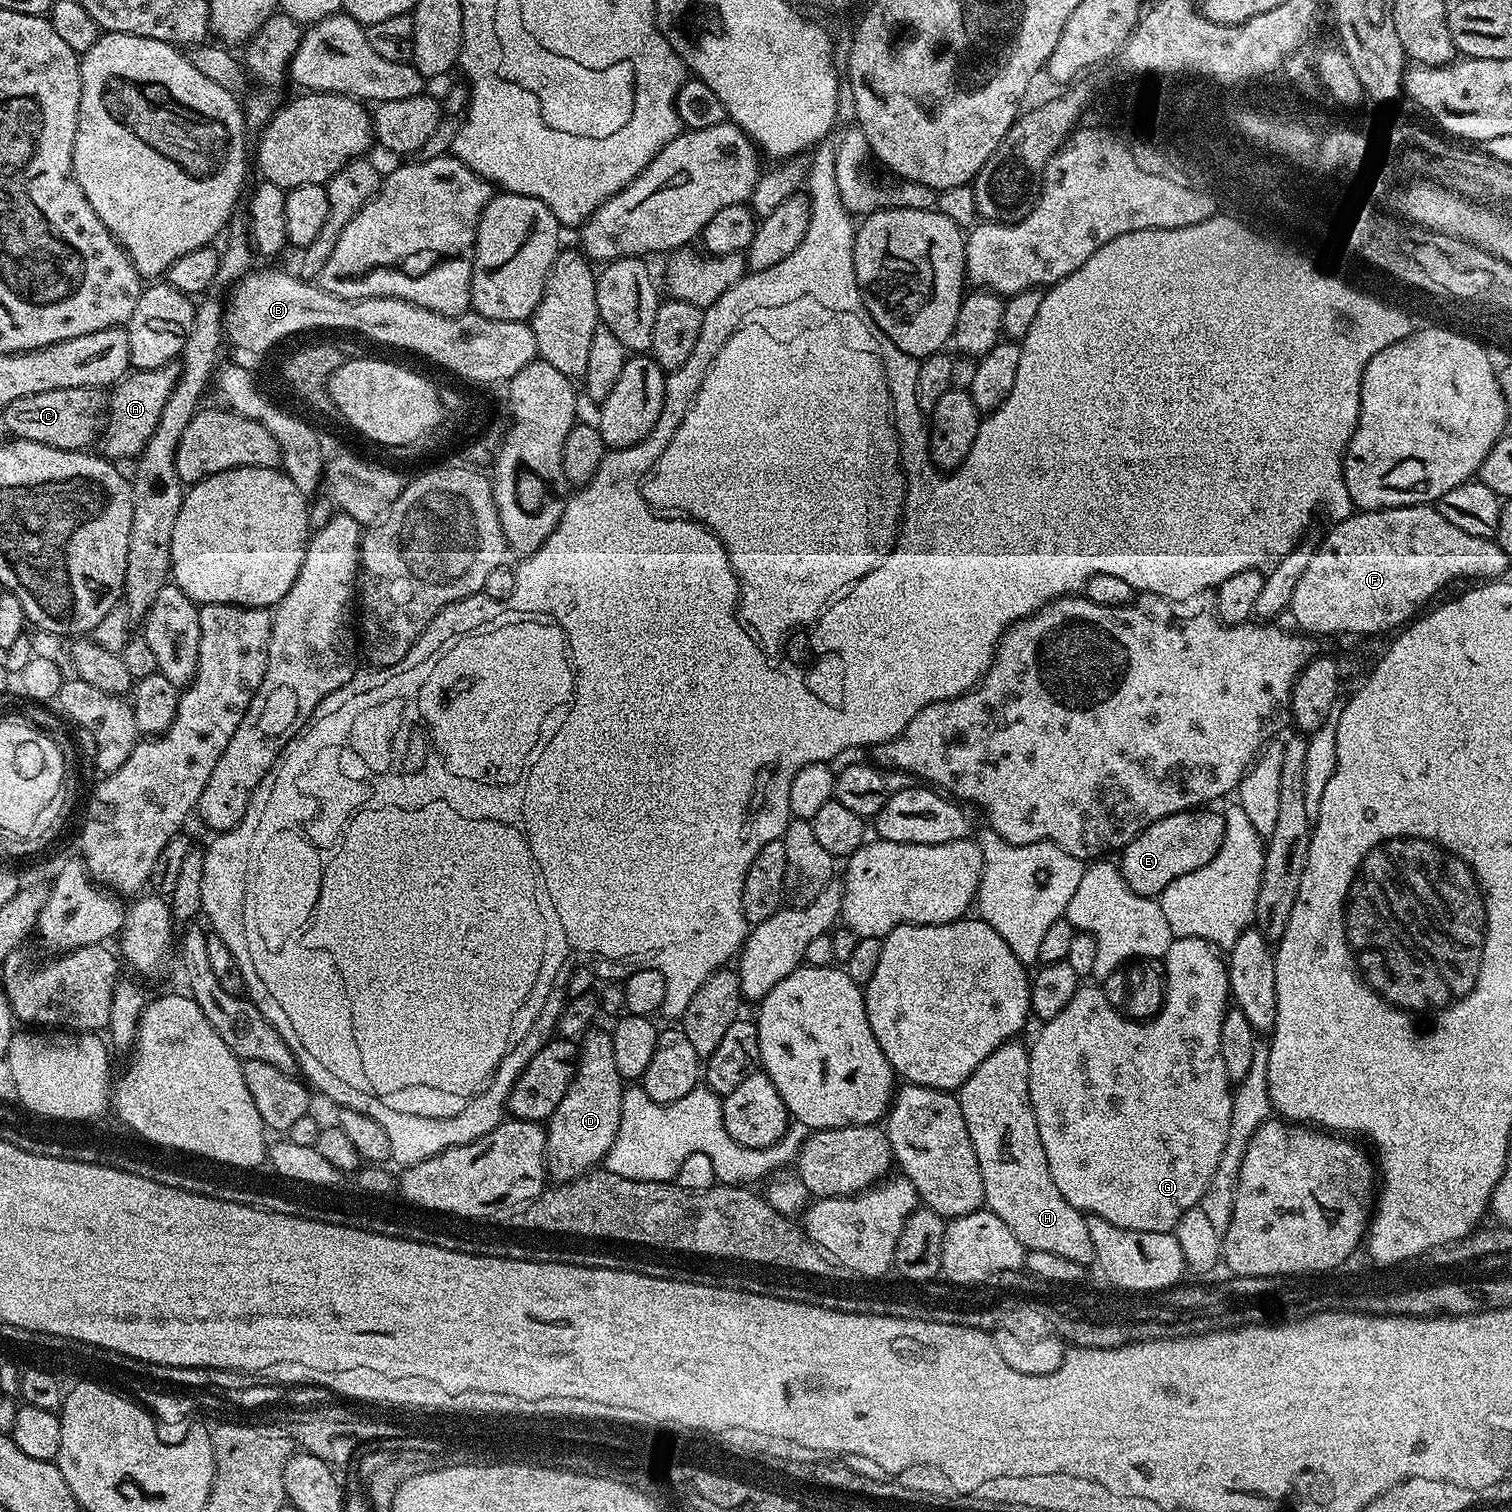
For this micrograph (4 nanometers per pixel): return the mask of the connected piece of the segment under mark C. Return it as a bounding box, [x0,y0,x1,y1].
[2,388,106,452]

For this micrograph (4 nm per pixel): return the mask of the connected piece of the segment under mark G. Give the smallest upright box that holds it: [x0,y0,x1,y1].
[1028,938,1233,1232]

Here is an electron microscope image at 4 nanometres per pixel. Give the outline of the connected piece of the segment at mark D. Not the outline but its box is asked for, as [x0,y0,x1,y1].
[546,1026,625,1182]

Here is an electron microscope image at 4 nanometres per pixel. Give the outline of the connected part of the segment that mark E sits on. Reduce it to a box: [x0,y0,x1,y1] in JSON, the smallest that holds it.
[1118,810,1224,897]

